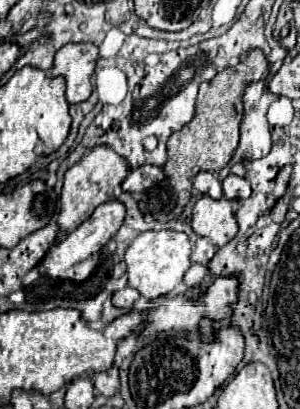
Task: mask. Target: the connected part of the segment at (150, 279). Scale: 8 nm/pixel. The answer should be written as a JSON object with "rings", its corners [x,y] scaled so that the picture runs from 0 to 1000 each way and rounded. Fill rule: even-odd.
{"rings":[[[530,562],[530,567],[463,572],[417,616],[417,641],[423,641],[423,670],[430,670],[430,699],[437,704],[417,699],[410,709],[377,714],[377,743],[390,753],[437,758],[463,724],[523,729],[537,719],[577,714],[577,704],[610,689],[610,670],[637,650],[630,626],[637,626],[637,592],[630,592],[623,572],[610,572],[610,567]]]}

